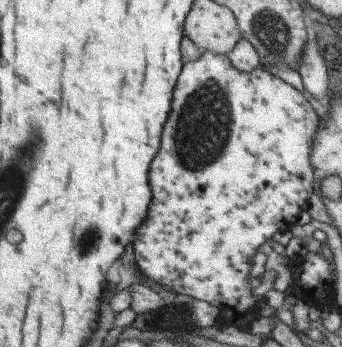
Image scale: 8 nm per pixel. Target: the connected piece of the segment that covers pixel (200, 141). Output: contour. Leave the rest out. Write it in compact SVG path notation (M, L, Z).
M202 51L201 56L195 62L188 62L183 66L175 92L173 92L173 106L169 112L169 118L163 128L163 140L161 140L161 150L151 162L149 170L149 182L153 190L153 202L149 208L149 218L142 221L137 234L135 234L132 244L136 266L141 273L144 273L153 283L167 288L175 294L187 294L191 298L205 300L213 306L217 306L221 314L221 323L224 326L233 324L239 326L243 318L253 314L257 301L252 297L252 288L249 285L251 261L257 252L257 248L267 238L273 235L291 230L295 226L300 212L306 210L307 202L311 194L318 192L315 186L313 165L310 163L310 148L312 138L318 127L319 116L315 109L303 93L278 77L274 77L263 67L259 66L252 71L240 71L231 61L228 55Z

